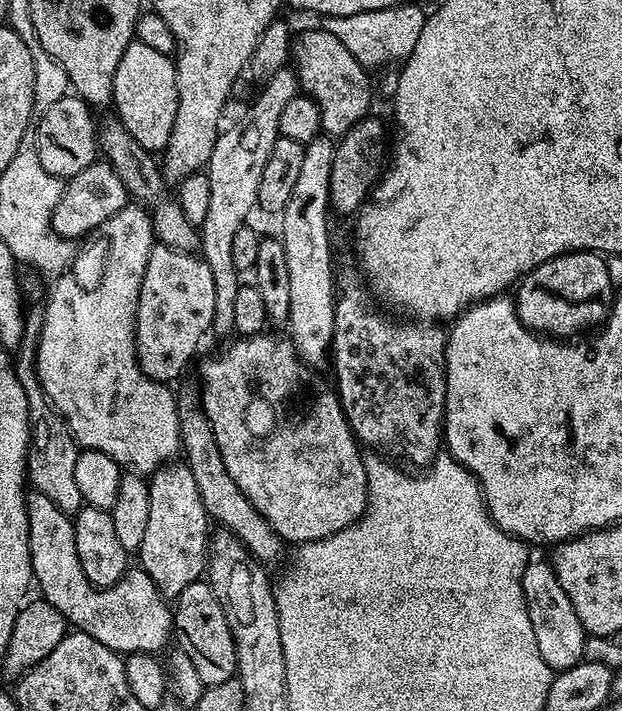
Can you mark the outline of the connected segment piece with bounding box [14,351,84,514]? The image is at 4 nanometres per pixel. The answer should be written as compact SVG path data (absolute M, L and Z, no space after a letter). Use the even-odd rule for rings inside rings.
M31 351L19 353L14 367L16 376L20 379L20 385L28 399L28 422L30 425L30 439L28 442L28 470L27 479L31 487L37 493L50 498L59 508L67 514L75 514L84 504L82 494L78 494L78 485L74 479L74 462L78 462L78 454L81 449L68 430L68 423L60 416L60 413L52 407L51 400L40 385L36 377L36 366ZM33 484L33 486L32 486Z

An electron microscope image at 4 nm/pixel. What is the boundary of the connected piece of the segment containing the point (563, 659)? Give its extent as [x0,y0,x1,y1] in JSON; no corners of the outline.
[522,561,587,672]

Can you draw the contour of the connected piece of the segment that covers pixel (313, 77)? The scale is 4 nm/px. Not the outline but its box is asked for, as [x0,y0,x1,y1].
[290,27,372,138]

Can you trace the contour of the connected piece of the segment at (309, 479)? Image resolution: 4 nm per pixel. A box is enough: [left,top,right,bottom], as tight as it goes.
[202,334,368,546]

